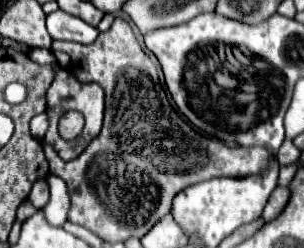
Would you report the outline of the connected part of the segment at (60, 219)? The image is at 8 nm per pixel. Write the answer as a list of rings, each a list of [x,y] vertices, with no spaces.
[[[53,173],[47,177],[47,181],[49,181],[49,189],[51,189],[51,199],[41,211],[47,219],[47,223],[51,223],[53,227],[61,227],[67,221],[67,211],[71,205],[69,191],[67,191],[63,179],[59,179]]]

